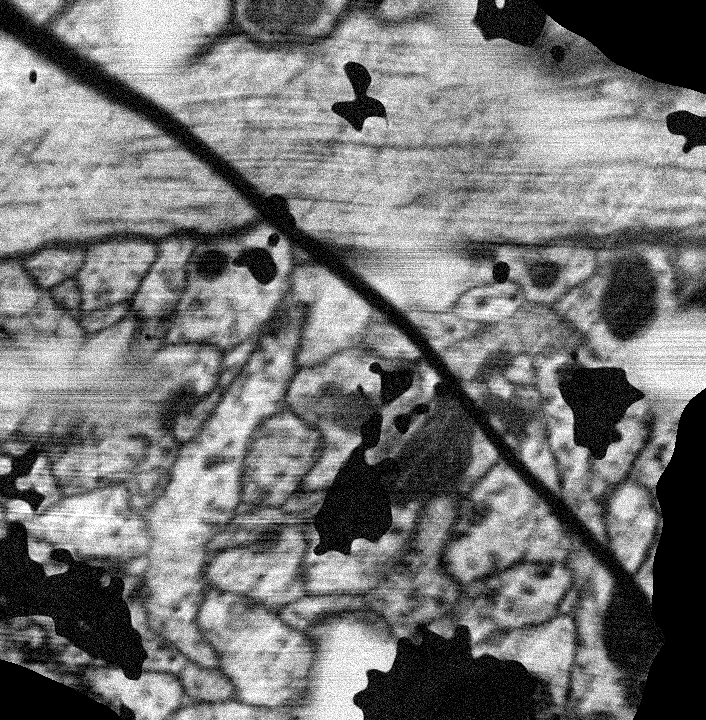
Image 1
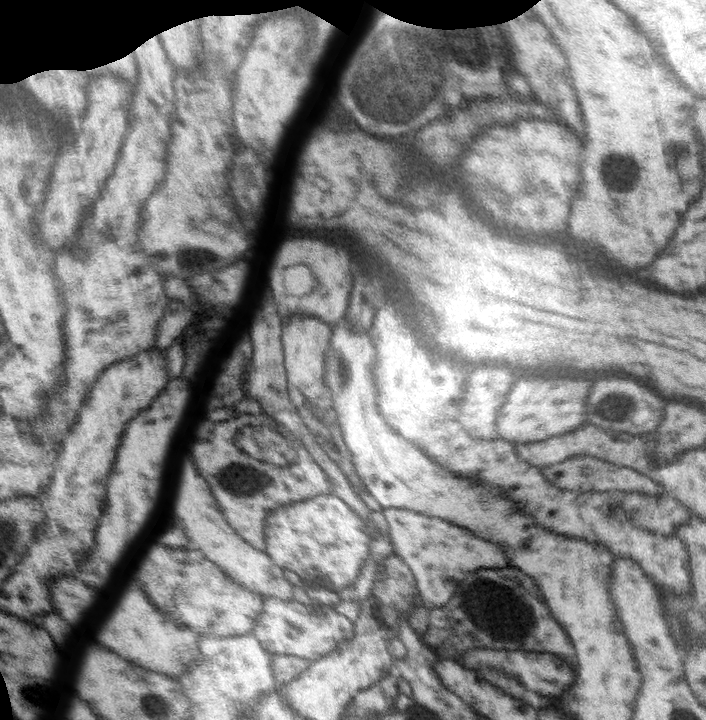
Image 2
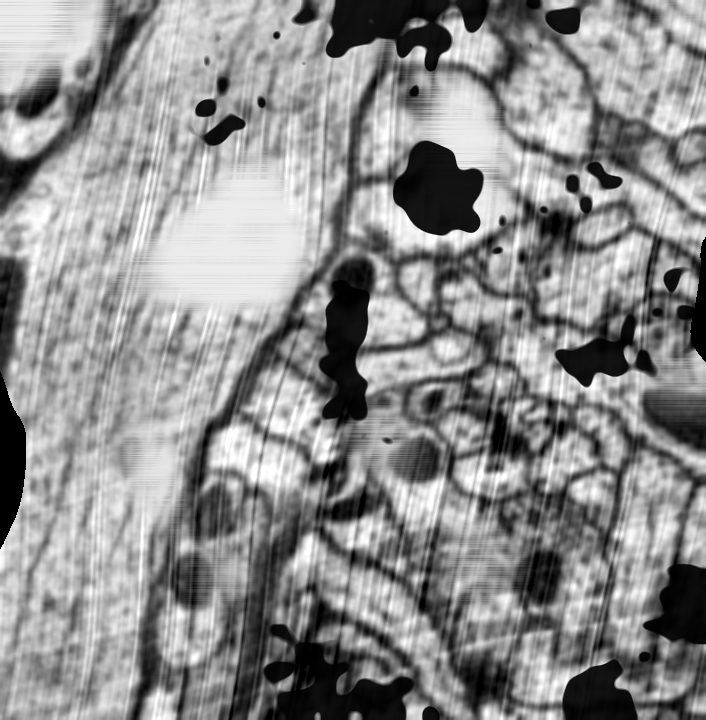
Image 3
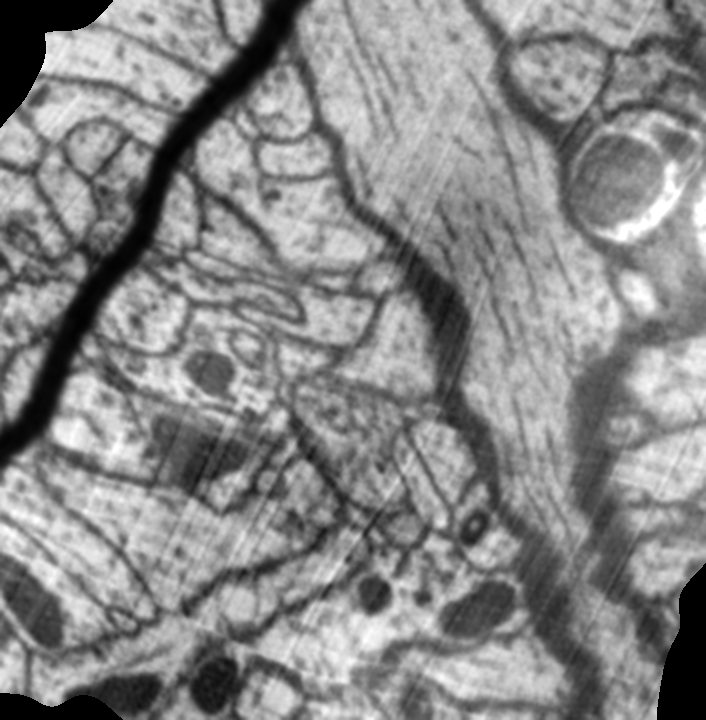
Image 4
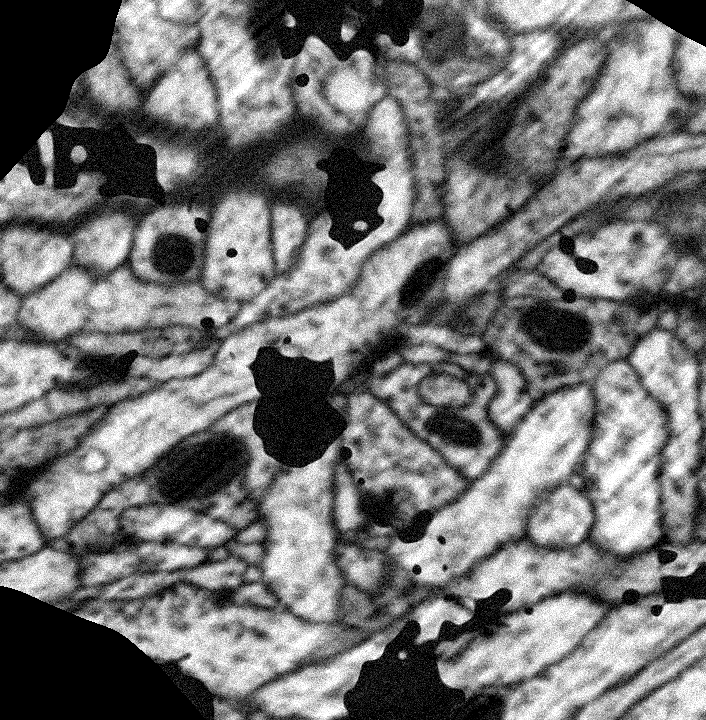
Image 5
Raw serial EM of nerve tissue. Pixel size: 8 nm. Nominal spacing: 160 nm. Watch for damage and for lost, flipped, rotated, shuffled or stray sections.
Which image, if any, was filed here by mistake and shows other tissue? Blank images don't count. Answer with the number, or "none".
none

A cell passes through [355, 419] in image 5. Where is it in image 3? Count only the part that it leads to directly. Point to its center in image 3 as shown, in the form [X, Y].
[494, 381]

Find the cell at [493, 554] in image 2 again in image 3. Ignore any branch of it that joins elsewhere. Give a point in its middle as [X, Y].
[417, 280]

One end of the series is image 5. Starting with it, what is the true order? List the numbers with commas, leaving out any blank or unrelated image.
5, 2, 4, 1, 3

